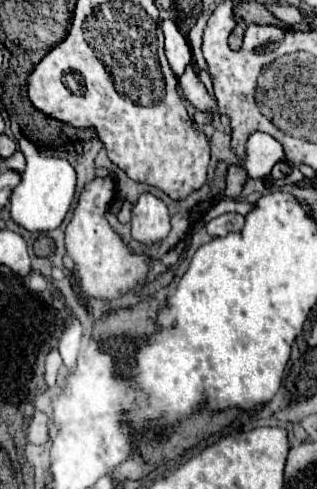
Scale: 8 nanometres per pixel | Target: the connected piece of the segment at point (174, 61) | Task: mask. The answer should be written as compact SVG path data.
M164 19L160 23L164 37L166 37L166 59L172 67L172 71L180 77L186 69L186 65L192 61L192 49L188 39L180 33L174 19Z

